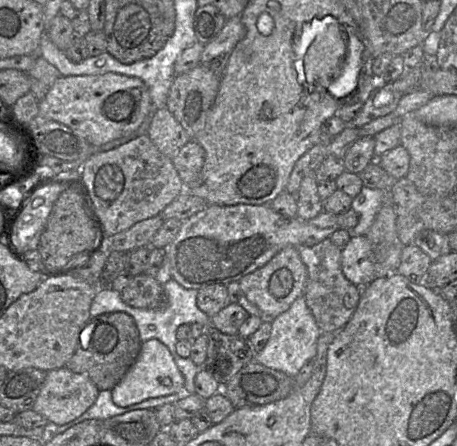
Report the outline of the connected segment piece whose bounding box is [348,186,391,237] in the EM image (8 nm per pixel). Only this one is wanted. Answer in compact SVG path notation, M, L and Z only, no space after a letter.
M363 186L351 204L351 209L358 215L358 224L348 231L350 236L365 236L379 210L388 200L391 200L390 190L370 189Z

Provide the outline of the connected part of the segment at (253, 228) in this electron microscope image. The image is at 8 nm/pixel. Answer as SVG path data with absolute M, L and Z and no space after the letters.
M211 204L183 220L176 237L164 249L170 261L172 278L185 288L198 290L212 284L227 285L230 282L239 281L243 276L264 266L285 247L314 246L339 229L337 216L325 211L311 220L302 220L297 217L285 218L269 205Z

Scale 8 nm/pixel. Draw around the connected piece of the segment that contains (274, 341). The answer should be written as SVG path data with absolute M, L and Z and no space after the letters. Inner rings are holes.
M243 294L238 303L249 315L261 317L263 321L271 320L270 337L263 350L254 355L254 361L266 367L282 371L290 377L295 377L303 365L315 357L317 341L322 331L309 310L304 296L297 298L286 312L275 319L266 318L259 308L249 302Z

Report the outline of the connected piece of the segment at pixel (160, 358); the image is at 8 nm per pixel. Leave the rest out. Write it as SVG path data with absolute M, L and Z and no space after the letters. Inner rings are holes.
M157 339L142 343L140 353L122 380L112 389L113 402L119 407L127 407L149 398L183 393L185 378L176 365L168 347Z

